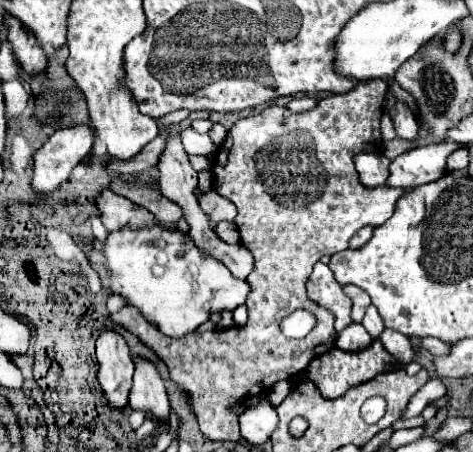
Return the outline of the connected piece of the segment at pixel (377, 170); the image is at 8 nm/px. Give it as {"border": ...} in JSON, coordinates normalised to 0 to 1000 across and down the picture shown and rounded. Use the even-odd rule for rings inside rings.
{"border":[[[755,338],[746,343],[751,374],[759,378],[759,396],[776,414],[810,409],[822,392],[822,352],[810,338]]]}

